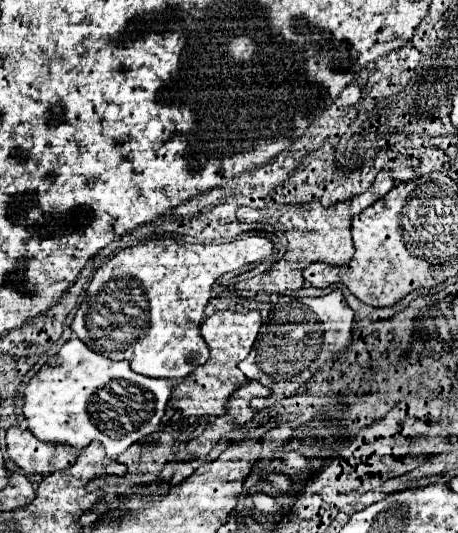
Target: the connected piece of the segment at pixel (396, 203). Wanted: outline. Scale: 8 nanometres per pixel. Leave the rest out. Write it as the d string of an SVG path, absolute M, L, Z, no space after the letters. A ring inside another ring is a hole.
M414 180L400 182L386 196L360 212L352 220L352 240L356 248L352 260L344 266L314 262L304 270L304 280L316 288L342 282L358 300L370 306L392 306L416 288L432 288L434 280L438 280L438 272L442 272L442 264L430 264L426 256L414 256L414 252L406 248L406 240L402 240L402 208L406 208L406 200L414 196L414 188L418 188Z

